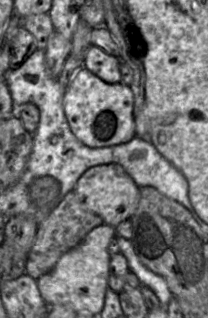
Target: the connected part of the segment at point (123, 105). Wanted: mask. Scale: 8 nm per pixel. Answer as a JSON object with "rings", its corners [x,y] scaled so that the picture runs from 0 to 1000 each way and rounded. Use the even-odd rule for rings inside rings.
{"rings":[[[404,208],[361,230],[303,302],[308,355],[346,418],[438,465],[611,450],[654,428],[639,327],[625,270],[510,261]]]}

